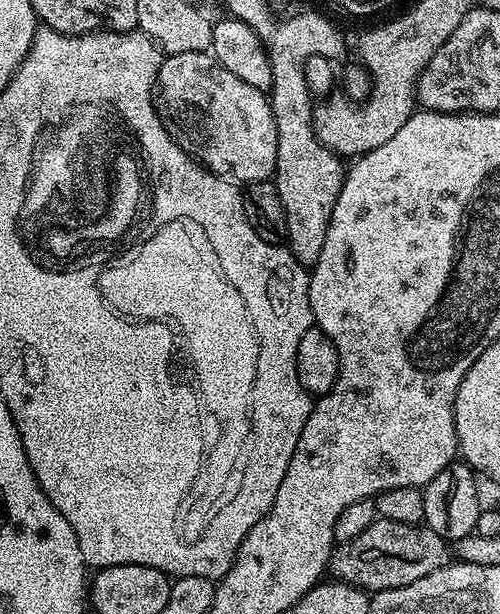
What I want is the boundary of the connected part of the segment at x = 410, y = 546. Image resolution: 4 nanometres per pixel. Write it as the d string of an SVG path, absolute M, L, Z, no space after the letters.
M379 517L356 539L336 544L331 550L329 573L336 581L377 594L382 589L417 583L417 579L425 579L425 575L433 575L433 571L445 567L452 557L453 549L447 539L426 525L397 523Z

